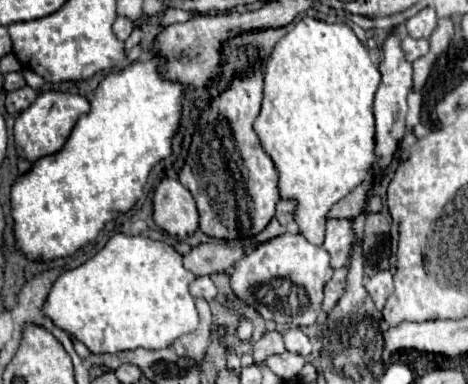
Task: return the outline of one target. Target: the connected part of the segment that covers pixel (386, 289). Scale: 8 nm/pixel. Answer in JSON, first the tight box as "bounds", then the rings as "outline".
{"bounds":[364,270,394,310],"outline":[[[382,270],[382,272],[378,272],[378,274],[370,276],[370,278],[366,278],[364,284],[366,284],[366,290],[370,292],[372,300],[376,302],[376,308],[382,310],[386,298],[388,298],[388,296],[392,294],[392,290],[394,290],[390,270]]]}

